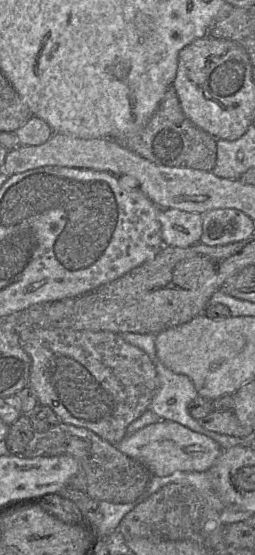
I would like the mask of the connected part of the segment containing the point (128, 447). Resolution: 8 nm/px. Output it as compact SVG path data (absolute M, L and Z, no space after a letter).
M169 420L147 425L117 445L119 451L142 463L153 476L168 476L176 471L208 471L222 452L222 447L212 438L196 433L185 426Z

